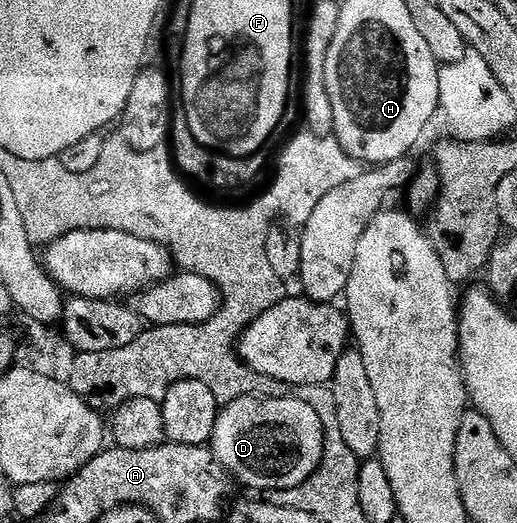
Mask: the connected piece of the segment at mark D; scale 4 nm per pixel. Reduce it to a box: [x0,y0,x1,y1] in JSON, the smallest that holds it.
[210,397,324,493]

